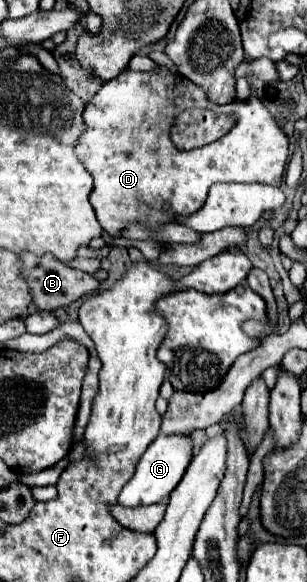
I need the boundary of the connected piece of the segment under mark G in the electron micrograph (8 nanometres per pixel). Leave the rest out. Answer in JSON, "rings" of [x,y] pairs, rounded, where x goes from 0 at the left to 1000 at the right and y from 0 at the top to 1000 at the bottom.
{"rings":[[[518,746],[485,763],[472,780],[453,787],[433,821],[401,835],[401,842],[388,849],[388,866],[440,873],[440,869],[485,869],[485,866],[511,866],[511,863],[537,859],[557,849],[557,842],[583,832],[590,818],[603,814],[603,808],[622,794],[622,784],[629,784],[622,746]]]}

